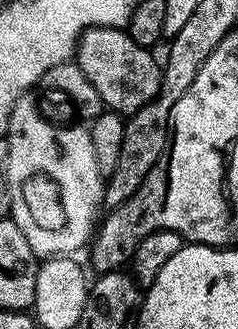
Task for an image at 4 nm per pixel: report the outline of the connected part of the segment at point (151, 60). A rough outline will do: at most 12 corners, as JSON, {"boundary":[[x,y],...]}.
{"boundary":[[88,27],[75,61],[128,117],[161,94],[162,64],[120,27]]}

